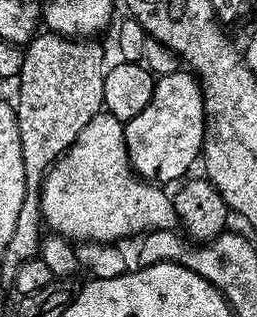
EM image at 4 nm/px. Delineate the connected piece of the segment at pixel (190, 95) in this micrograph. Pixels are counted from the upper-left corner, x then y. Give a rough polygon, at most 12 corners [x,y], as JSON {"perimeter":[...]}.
{"perimeter":[[159,77],[124,125],[132,169],[168,186],[201,159],[204,92]]}

